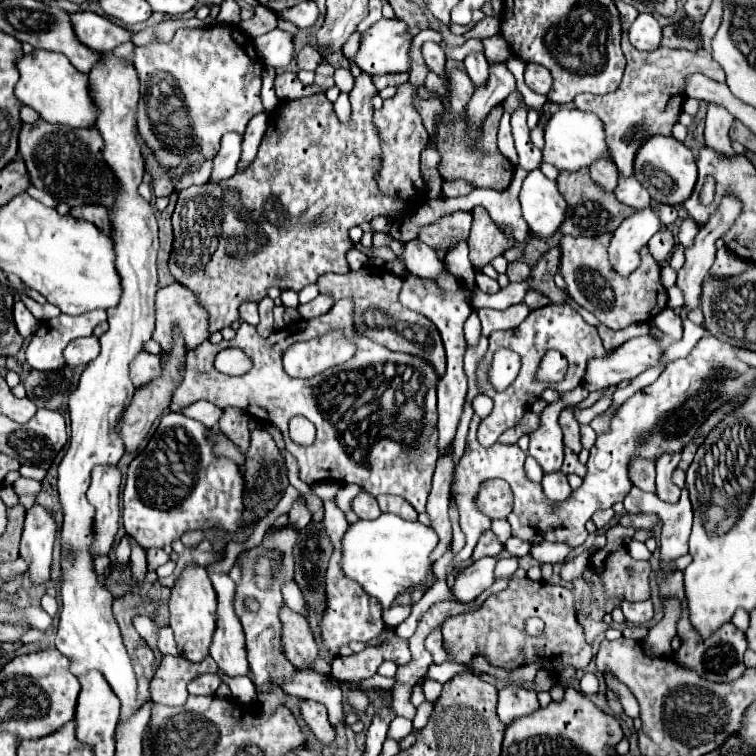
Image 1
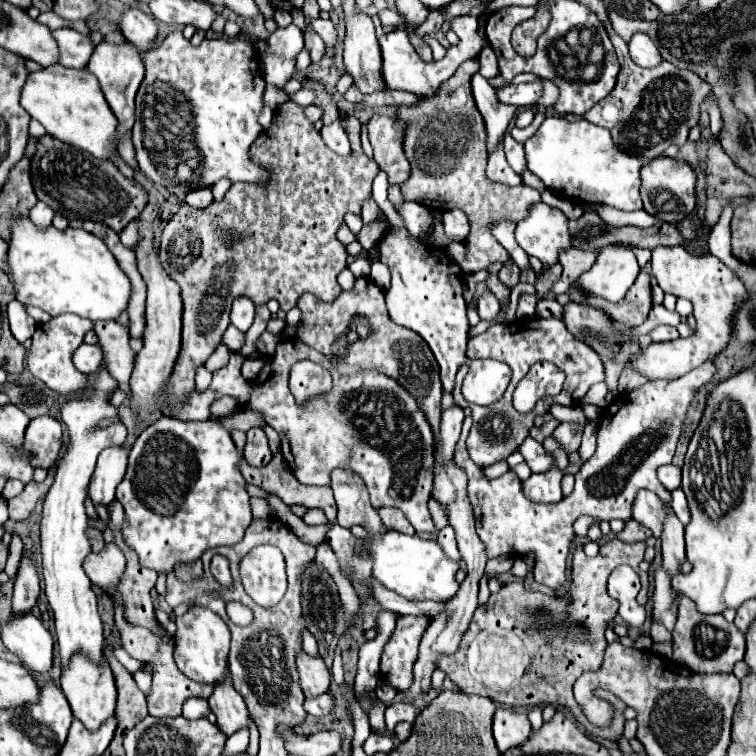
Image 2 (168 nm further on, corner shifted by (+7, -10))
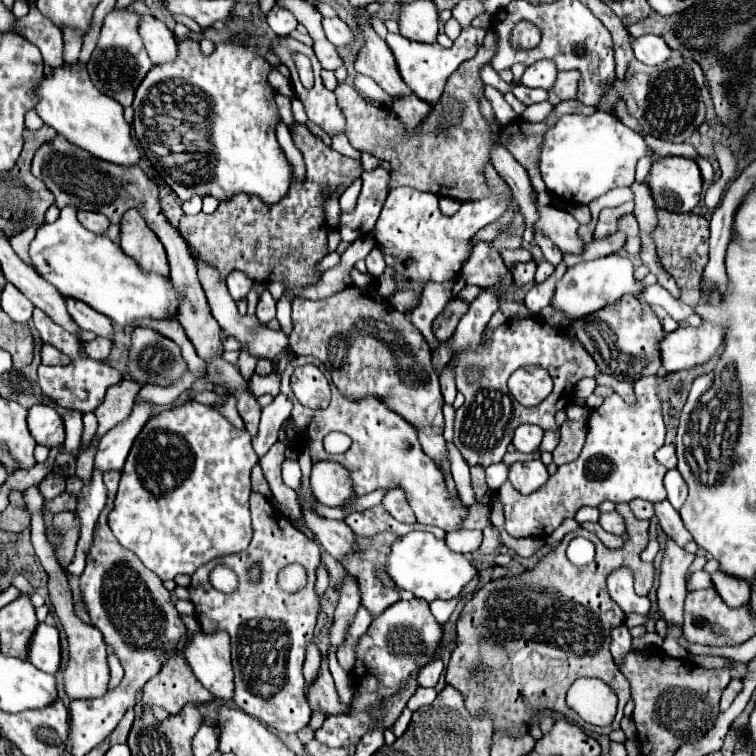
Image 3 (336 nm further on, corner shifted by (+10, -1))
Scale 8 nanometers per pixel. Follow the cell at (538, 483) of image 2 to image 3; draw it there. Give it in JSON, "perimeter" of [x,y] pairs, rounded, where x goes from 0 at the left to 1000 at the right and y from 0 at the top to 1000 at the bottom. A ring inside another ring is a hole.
{"perimeter":[[[684,610],[673,620],[673,636],[687,652],[700,655],[726,636],[726,626],[716,610]]]}

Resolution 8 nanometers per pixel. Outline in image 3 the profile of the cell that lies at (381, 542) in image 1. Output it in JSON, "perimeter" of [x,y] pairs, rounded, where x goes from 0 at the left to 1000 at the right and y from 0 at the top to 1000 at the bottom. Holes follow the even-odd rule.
{"perimeter":[[[544,702],[517,721],[517,729],[512,734],[512,758],[525,776],[538,779],[549,790],[570,798],[575,792],[604,790],[610,779],[631,761],[631,750],[620,737],[597,729],[591,718],[586,713],[578,713],[573,705]]]}

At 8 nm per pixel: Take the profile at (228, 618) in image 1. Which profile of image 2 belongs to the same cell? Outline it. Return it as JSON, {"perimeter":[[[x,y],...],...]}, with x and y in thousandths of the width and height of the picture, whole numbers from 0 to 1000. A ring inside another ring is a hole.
{"perimeter":[[[304,894],[283,910],[275,929],[278,929],[280,942],[288,950],[288,963],[299,974],[307,974],[317,963],[328,963],[328,958],[331,958],[328,937],[323,931],[320,921],[307,910],[307,897]]]}

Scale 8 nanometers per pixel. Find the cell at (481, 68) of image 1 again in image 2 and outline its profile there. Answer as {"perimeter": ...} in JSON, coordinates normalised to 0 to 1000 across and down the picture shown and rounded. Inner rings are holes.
{"perimeter":[[[627,98],[624,122],[627,122],[630,140],[640,156],[640,164],[643,164],[646,204],[651,204],[651,198],[656,198],[656,193],[661,193],[661,188],[672,172],[672,164],[680,156],[683,143],[659,135],[656,119],[646,111],[646,106],[638,98]]]}

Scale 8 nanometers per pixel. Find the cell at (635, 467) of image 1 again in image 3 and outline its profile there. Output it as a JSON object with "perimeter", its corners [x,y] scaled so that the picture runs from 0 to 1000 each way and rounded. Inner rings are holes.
{"perimeter":[[[882,660],[866,665],[866,684],[872,687],[874,700],[877,700],[885,710],[890,710],[901,724],[914,716],[914,708],[911,708],[911,702],[906,700],[898,679],[885,668]]]}

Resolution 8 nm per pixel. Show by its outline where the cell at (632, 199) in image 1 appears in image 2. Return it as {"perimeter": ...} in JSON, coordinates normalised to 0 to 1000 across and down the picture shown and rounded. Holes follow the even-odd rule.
{"perimeter":[[[725,153],[712,175],[696,188],[698,225],[706,228],[725,251],[743,257],[759,270],[804,270],[817,278],[847,278],[847,209],[820,198],[810,188],[807,172],[778,159],[751,161]]]}

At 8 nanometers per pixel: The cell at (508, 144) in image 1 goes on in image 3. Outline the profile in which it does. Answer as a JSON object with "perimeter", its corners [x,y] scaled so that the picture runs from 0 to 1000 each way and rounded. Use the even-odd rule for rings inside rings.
{"perimeter":[[[649,216],[642,218],[642,239],[647,247],[647,261],[612,269],[610,276],[597,287],[583,282],[581,261],[573,255],[560,255],[546,247],[517,250],[504,287],[496,298],[496,319],[507,332],[512,353],[517,353],[522,361],[522,385],[546,385],[554,403],[560,377],[565,372],[589,374],[607,364],[610,351],[618,343],[618,332],[623,329],[623,313],[642,298],[657,292],[679,269],[673,245],[652,224]]]}

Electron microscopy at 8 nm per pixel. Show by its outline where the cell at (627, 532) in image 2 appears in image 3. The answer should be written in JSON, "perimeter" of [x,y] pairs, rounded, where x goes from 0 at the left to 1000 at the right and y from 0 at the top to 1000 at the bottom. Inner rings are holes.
{"perimeter":[[[837,660],[832,665],[832,671],[843,687],[861,687],[864,684],[864,665],[858,665],[853,660]]]}

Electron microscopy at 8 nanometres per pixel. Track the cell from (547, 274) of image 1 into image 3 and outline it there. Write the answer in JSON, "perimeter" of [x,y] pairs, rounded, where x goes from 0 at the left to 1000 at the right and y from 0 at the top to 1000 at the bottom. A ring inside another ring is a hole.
{"perimeter":[[[827,390],[816,401],[792,409],[790,414],[755,425],[755,435],[761,438],[761,446],[774,456],[774,462],[782,467],[782,472],[787,472],[792,491],[798,493],[837,507],[845,499],[869,496],[874,491],[869,451],[874,451],[874,443],[880,443],[880,438],[861,406],[856,401],[851,406],[851,401],[840,390]]]}

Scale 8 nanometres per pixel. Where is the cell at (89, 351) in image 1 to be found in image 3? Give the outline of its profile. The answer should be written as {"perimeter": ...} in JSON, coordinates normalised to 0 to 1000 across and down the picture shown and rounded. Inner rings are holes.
{"perimeter":[[[128,446],[128,448],[118,451],[118,454],[112,454],[112,467],[115,467],[115,472],[120,472],[126,478],[139,478],[144,464],[147,464],[147,459],[149,459],[149,454],[144,448]]]}

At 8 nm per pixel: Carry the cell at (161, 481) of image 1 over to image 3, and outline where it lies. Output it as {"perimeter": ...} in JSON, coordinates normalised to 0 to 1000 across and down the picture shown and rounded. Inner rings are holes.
{"perimeter":[[[247,530],[239,538],[213,544],[192,560],[173,591],[160,623],[152,671],[144,679],[144,697],[155,716],[176,729],[213,769],[229,766],[237,758],[253,761],[284,737],[327,726],[332,716],[329,631],[340,610],[332,575],[324,567],[311,567],[282,538]]]}

